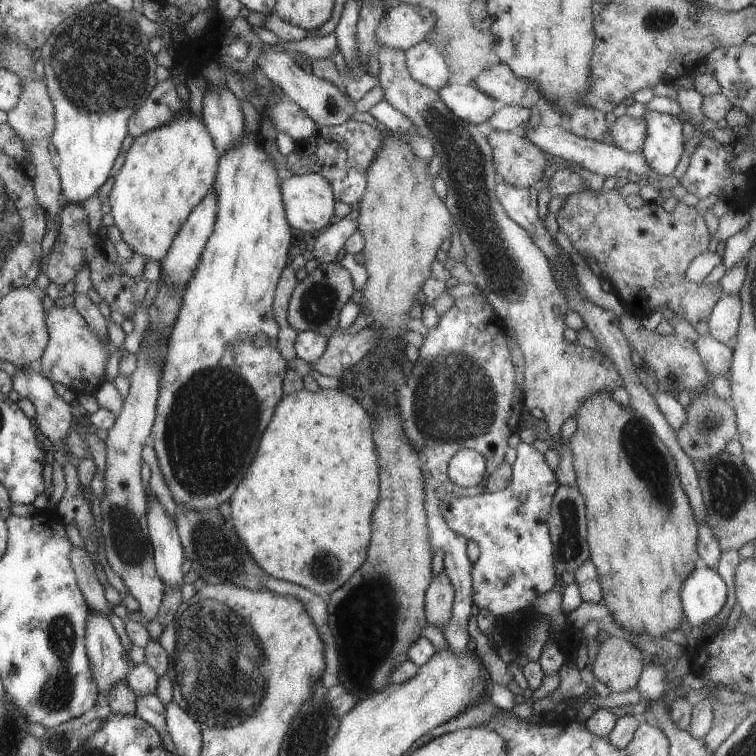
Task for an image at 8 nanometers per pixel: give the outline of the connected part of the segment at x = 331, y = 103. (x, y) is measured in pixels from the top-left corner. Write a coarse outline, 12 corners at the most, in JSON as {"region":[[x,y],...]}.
{"region":[[287,53],[255,65],[318,127],[342,126],[356,102]]}

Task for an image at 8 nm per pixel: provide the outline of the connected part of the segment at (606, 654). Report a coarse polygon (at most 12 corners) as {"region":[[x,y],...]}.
{"region":[[609,637],[595,648],[593,675],[610,692],[637,688],[642,651]]}

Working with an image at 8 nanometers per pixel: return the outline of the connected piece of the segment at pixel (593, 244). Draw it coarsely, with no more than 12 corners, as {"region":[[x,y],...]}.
{"region":[[611,181],[556,212],[626,310],[708,322],[720,282],[690,282],[709,250],[694,206],[632,209]]}

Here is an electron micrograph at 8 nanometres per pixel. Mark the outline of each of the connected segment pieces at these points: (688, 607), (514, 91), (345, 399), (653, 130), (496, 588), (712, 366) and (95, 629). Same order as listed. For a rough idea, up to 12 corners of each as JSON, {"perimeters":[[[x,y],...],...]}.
{"perimeters":[[[696,568],[680,588],[692,628],[712,620],[726,604],[716,568]],[[494,64],[474,83],[495,101],[532,108],[544,99],[534,82]],[[282,397],[229,501],[271,577],[326,599],[378,498],[366,410]],[[645,112],[642,156],[652,172],[671,176],[685,146],[680,118]],[[519,442],[504,490],[440,496],[481,550],[473,600],[503,625],[558,577],[547,518],[560,484]],[[712,335],[695,346],[708,372],[730,378],[733,349]],[[108,616],[86,622],[99,692],[127,678],[129,656]]]}

